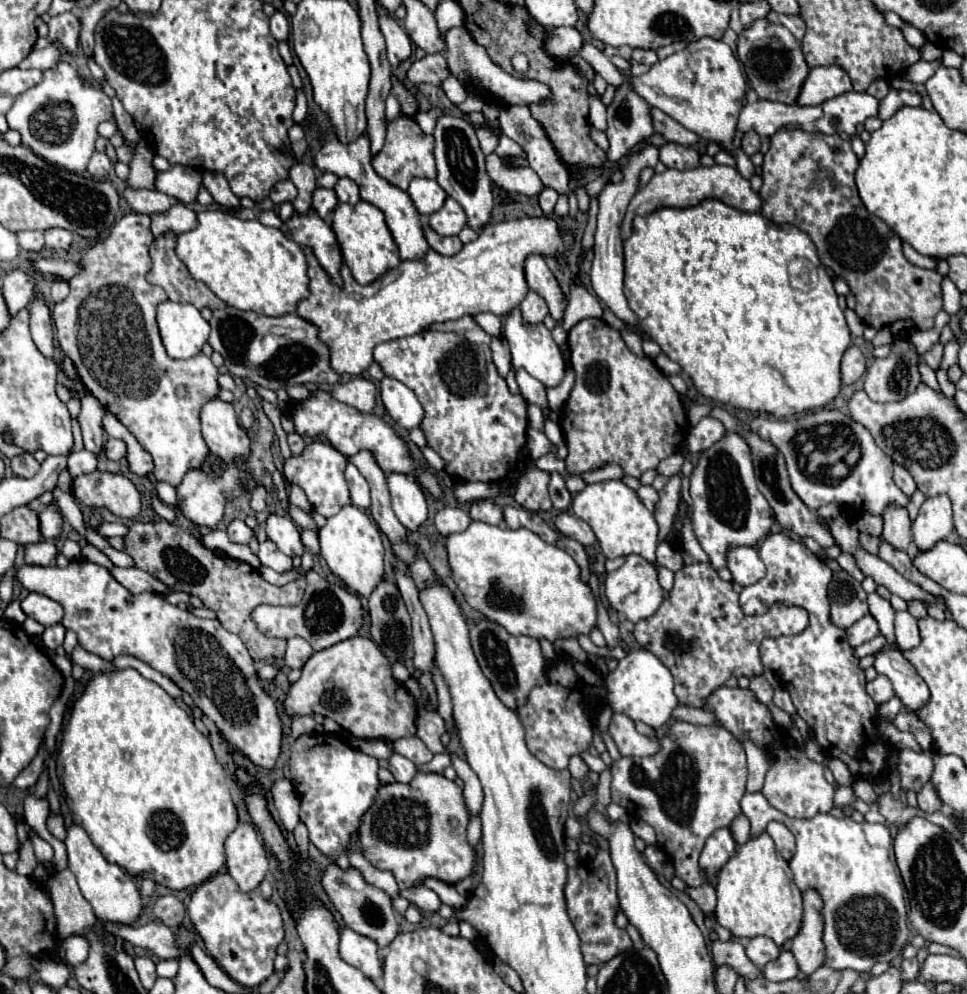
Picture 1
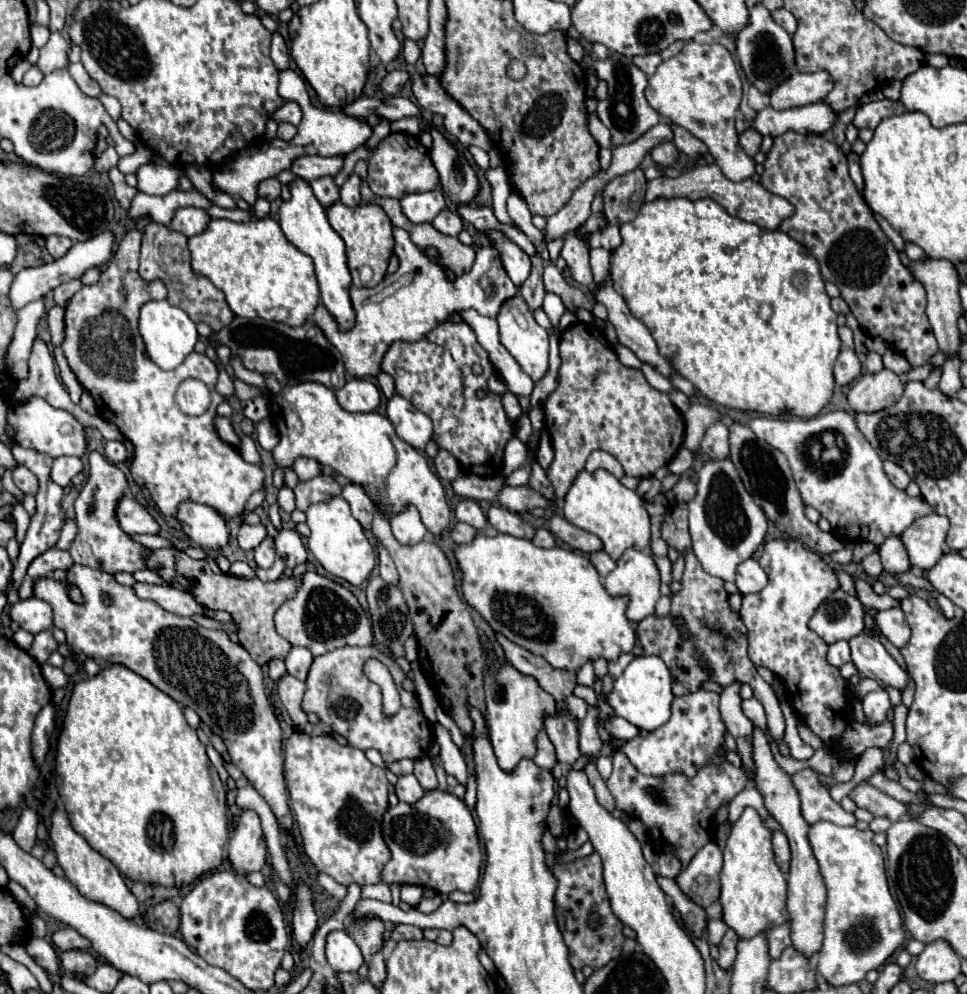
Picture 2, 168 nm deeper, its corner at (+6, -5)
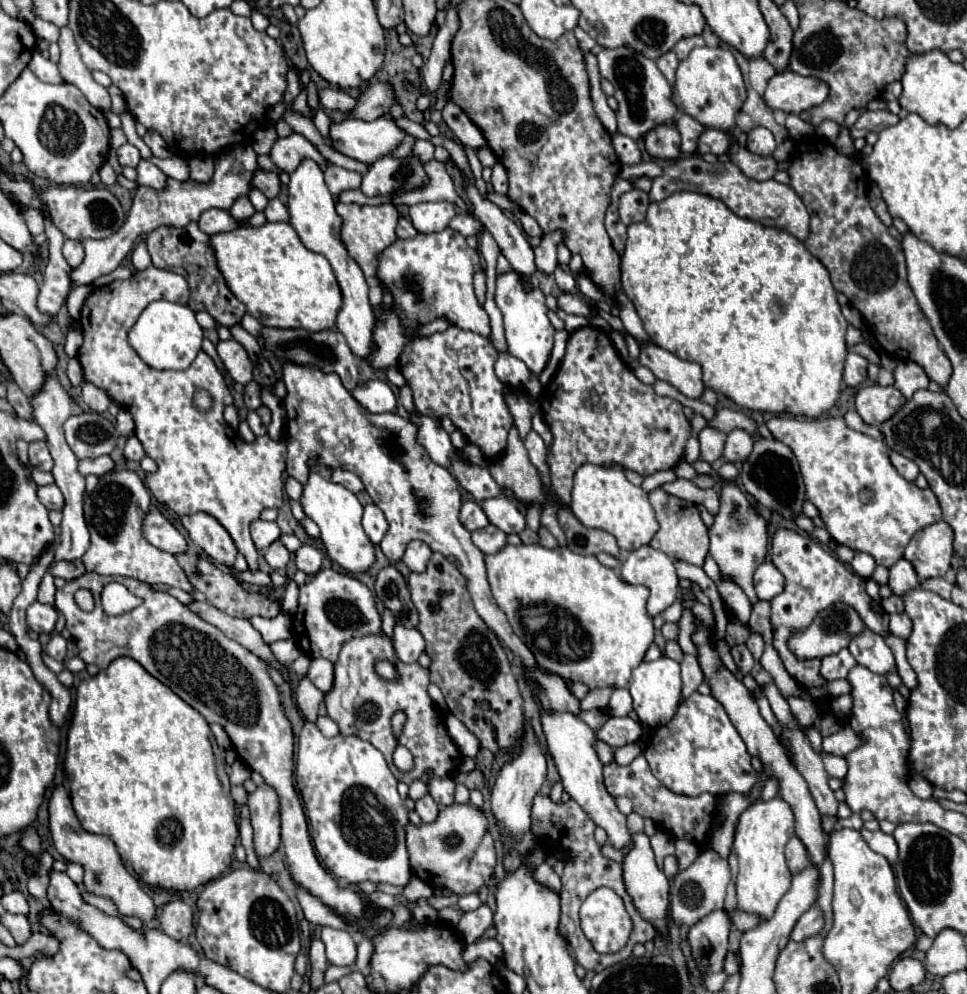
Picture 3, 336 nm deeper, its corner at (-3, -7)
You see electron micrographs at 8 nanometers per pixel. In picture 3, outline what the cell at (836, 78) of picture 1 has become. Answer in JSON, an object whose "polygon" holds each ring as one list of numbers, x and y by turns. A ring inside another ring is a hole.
{"polygon":[[793,71,777,73,769,79,769,85,763,93,763,101,769,109,781,109,785,113,799,115,805,109,821,105,829,95,829,87,813,77,803,77]]}

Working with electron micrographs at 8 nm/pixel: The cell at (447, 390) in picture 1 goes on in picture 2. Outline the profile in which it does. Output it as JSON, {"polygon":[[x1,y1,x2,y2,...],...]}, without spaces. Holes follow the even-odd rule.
{"polygon":[[444,323,414,343,392,343,382,359,382,371,394,379,398,395,432,419,432,439,458,459,464,473,480,477,502,475,504,447,514,437,514,421,506,415,500,395,488,391,486,379,492,373,492,365,466,323],[472,365,480,365,484,371,474,375],[478,391,484,391,486,397,478,397]]}

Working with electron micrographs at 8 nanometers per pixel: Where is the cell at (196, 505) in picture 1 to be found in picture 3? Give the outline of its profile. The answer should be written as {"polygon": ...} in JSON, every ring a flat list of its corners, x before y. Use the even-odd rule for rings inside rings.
{"polygon":[[195,513,181,517,181,525,187,529,193,543,199,545,215,563,233,567,237,557,237,547,231,535,223,529,223,525,215,517,207,513]]}

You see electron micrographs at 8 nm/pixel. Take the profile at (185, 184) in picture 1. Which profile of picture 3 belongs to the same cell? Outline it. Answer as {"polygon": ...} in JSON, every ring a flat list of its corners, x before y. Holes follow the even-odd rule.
{"polygon":[[141,159,141,163,137,165,137,183,139,185,151,187,151,189,163,189,165,181,167,181,167,175,157,165]]}

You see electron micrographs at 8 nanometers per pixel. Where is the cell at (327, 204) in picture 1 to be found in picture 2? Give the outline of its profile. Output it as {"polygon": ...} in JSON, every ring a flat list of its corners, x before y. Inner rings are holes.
{"polygon":[[320,177,320,179,314,179,314,181,310,183,310,187,312,187,316,199,320,201,320,205,326,207,326,209,328,209,332,203,336,203,336,201,340,199,338,187,334,185,332,177]]}

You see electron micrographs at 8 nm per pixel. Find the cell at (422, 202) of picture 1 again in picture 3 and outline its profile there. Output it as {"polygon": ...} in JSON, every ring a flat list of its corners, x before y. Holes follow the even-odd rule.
{"polygon":[[439,201,439,203,417,203,413,207,409,207,409,219,413,223,413,227,419,233,439,233,443,229,449,227,449,221,455,217,455,205,447,203,447,201]]}

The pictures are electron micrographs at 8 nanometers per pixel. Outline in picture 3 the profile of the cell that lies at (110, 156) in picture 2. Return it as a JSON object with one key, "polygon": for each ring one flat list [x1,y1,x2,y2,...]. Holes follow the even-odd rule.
{"polygon":[[125,143,117,149,117,155,119,155,119,163,121,165,129,165,129,167,135,167,139,161,141,161,141,155,139,155,139,149,131,143]]}

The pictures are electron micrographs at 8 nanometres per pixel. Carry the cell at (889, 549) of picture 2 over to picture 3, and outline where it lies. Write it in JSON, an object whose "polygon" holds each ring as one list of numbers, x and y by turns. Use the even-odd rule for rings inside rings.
{"polygon":[[899,559,889,569,889,587,891,587,893,595,905,595,909,589,915,589,917,585,919,585,919,579,909,561]]}

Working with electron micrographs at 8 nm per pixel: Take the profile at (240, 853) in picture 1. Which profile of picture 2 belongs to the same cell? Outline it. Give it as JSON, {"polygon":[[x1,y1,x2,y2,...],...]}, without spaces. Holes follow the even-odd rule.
{"polygon":[[244,811,228,843,228,861,238,875,250,875,266,865,266,845,260,827,260,817,254,811]]}

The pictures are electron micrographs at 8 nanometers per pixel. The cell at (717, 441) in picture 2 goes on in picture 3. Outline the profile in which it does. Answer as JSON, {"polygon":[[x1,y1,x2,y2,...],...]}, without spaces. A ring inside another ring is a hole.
{"polygon":[[733,429,727,435,723,457,731,463,739,459,745,461,745,457,749,457,749,449,753,449,753,437,749,437,749,433,745,433,743,429]]}

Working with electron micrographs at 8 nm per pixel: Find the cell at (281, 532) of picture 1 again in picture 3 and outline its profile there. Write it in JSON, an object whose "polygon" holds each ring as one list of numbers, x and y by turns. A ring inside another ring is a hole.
{"polygon":[[303,545,303,547,295,553,295,563,297,563,297,569,301,569,303,573,315,575,315,573,321,569,323,555,321,555,315,547]]}

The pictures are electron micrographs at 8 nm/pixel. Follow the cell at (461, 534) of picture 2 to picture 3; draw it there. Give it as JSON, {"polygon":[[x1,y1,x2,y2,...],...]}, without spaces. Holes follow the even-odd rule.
{"polygon":[[487,525,483,529,473,531,473,543,483,551,483,553,497,553,507,545,507,533,501,531,501,547,499,547,499,529,493,525]]}

